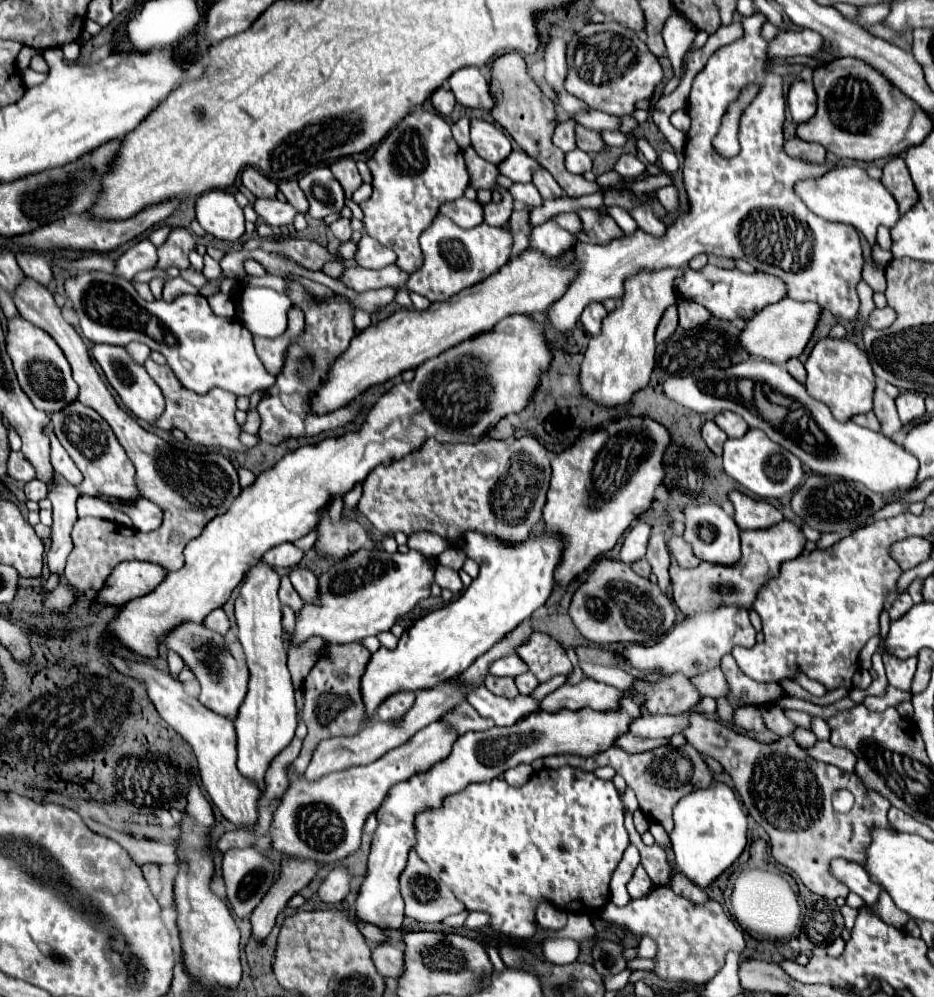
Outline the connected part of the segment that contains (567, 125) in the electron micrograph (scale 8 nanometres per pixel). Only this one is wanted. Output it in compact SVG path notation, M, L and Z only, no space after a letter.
M569 119L565 123L559 123L553 133L553 145L557 145L561 151L573 151L575 149L575 121Z

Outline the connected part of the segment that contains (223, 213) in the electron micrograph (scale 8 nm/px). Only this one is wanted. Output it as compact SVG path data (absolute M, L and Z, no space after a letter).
M221 189L199 195L195 201L195 213L199 225L217 239L237 241L245 233L243 209L233 195Z

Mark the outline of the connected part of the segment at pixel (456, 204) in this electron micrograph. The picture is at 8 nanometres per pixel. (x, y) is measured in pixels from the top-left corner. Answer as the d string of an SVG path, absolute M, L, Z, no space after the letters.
M467 197L445 203L439 213L451 217L459 227L477 227L483 223L483 205L479 201L469 201Z

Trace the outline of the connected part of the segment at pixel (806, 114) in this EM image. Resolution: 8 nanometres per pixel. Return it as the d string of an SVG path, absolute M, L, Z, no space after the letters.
M805 81L793 83L787 95L787 103L789 103L789 111L795 123L809 121L817 109L817 95L815 95L813 85Z

